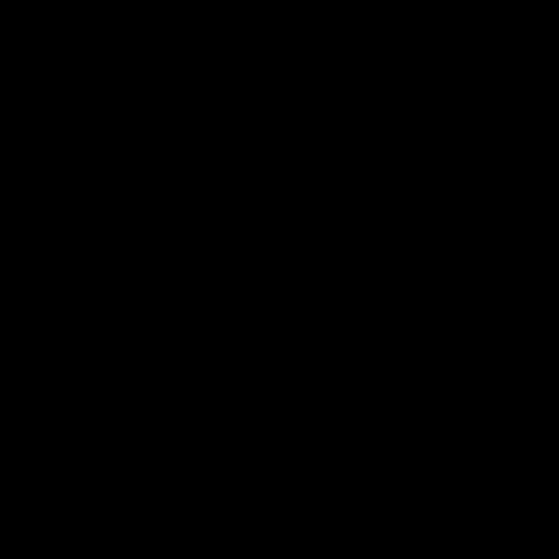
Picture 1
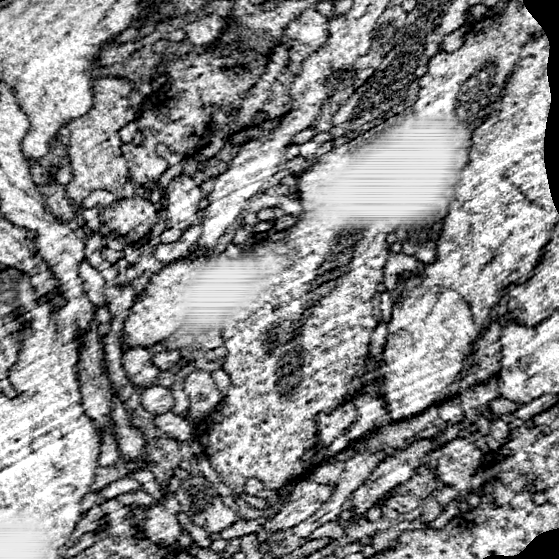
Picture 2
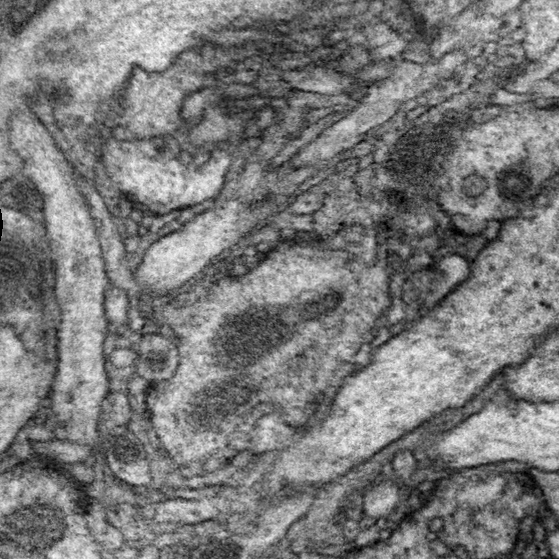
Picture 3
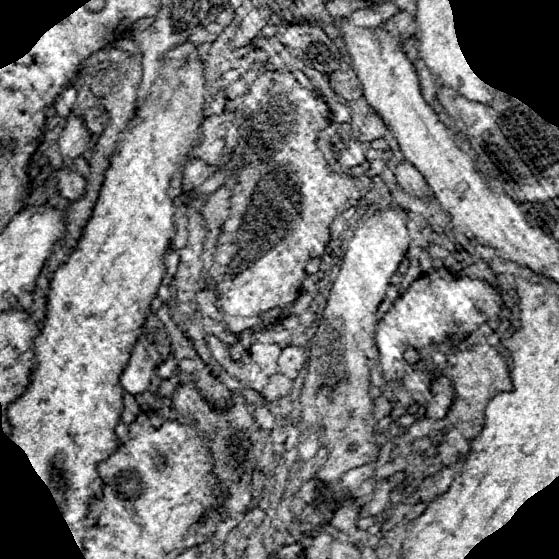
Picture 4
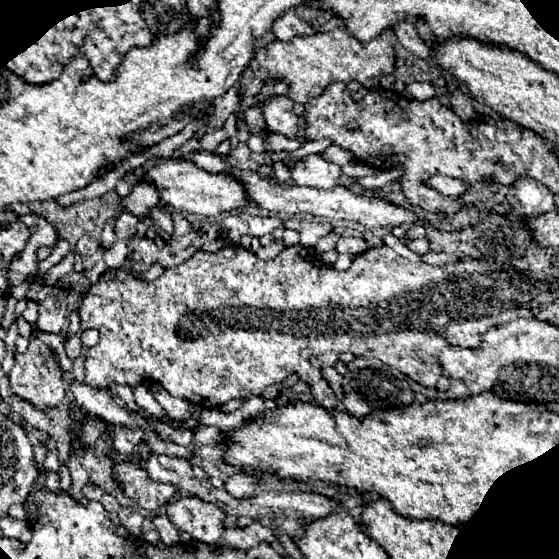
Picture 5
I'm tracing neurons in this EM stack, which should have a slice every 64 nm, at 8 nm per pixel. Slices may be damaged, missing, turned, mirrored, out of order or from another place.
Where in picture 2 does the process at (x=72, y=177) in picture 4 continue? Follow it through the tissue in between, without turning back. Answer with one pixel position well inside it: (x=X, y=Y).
(x=453, y=413)

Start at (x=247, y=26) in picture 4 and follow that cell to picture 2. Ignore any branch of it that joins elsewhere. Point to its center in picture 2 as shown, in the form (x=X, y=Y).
(x=308, y=498)

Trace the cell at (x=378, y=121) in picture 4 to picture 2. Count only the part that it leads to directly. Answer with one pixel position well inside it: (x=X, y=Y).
(x=158, y=400)

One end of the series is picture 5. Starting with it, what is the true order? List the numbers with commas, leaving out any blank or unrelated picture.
5, 2, 3, 4

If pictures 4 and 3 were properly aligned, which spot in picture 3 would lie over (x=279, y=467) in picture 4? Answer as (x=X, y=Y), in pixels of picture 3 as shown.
(x=381, y=125)

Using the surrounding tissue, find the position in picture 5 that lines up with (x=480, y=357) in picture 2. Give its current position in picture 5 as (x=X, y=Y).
(x=312, y=497)

